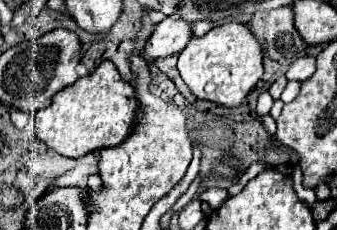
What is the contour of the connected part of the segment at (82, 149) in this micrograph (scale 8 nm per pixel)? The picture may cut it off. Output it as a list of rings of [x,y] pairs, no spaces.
[[[101,61],[93,73],[55,93],[49,107],[33,113],[33,125],[37,137],[49,149],[63,157],[79,159],[95,149],[119,145],[131,131],[135,111],[137,99],[133,87],[121,79],[111,61]]]

